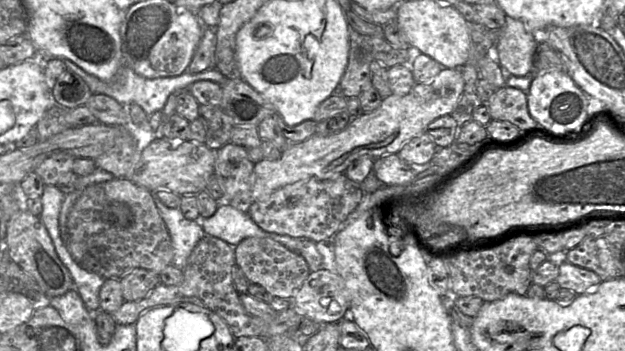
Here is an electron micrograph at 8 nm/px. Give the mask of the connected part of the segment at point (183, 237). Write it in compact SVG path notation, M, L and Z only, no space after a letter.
M154 195L153 199L170 235L172 265L183 270L193 249L206 233L200 221L185 218L179 208L169 208Z

